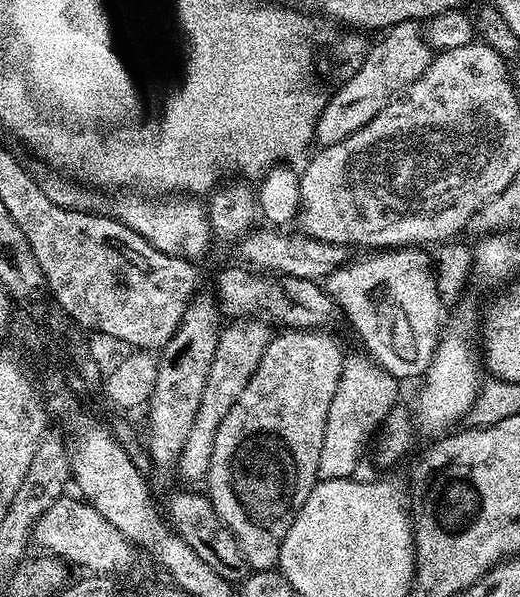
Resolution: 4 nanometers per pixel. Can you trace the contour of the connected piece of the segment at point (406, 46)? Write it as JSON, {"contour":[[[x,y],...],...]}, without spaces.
{"contour":[[[418,22],[394,23],[382,32],[379,40],[370,44],[363,64],[358,67],[347,79],[338,85],[339,92],[328,98],[323,107],[321,117],[315,126],[314,142],[320,148],[337,145],[337,141],[345,141],[361,125],[373,121],[385,105],[407,90],[413,81],[417,81],[425,73],[425,69],[433,58],[433,49],[427,44],[426,38],[421,34]]]}

